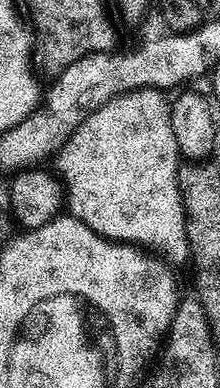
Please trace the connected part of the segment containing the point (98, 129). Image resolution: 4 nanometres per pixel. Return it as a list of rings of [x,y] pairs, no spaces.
[[[141,88],[140,90],[125,92],[108,102],[104,102],[104,106],[100,106],[100,110],[96,110],[91,116],[84,118],[84,122],[80,122],[80,126],[76,126],[76,130],[68,138],[68,142],[64,142],[64,146],[59,149],[52,162],[55,164],[53,167],[56,169],[56,176],[64,189],[64,204],[68,209],[69,215],[75,216],[80,222],[84,222],[84,226],[88,226],[106,240],[140,247],[158,255],[167,263],[177,266],[177,264],[184,263],[185,260],[187,263],[191,253],[190,242],[186,233],[186,207],[182,205],[182,191],[178,185],[180,153],[176,136],[172,130],[172,117],[170,117],[171,101],[169,99],[165,100],[162,96],[165,95],[159,89]]]

